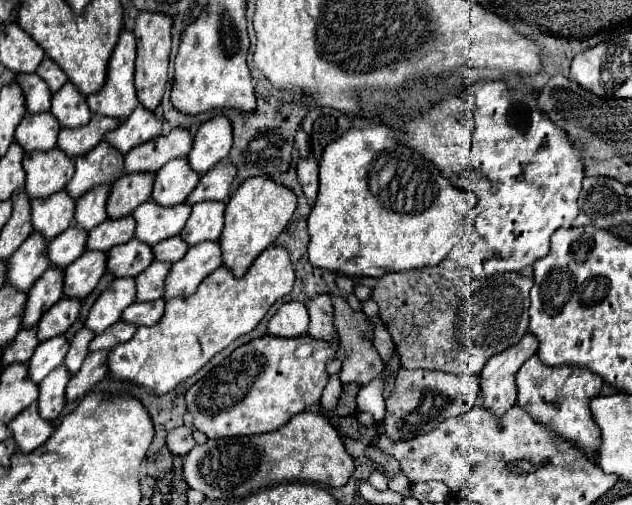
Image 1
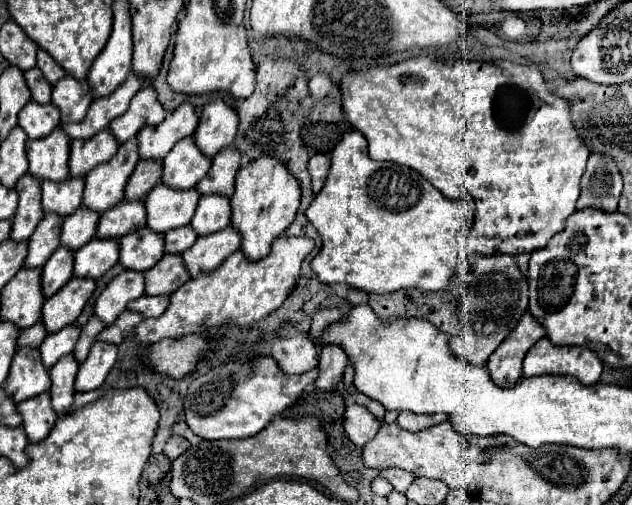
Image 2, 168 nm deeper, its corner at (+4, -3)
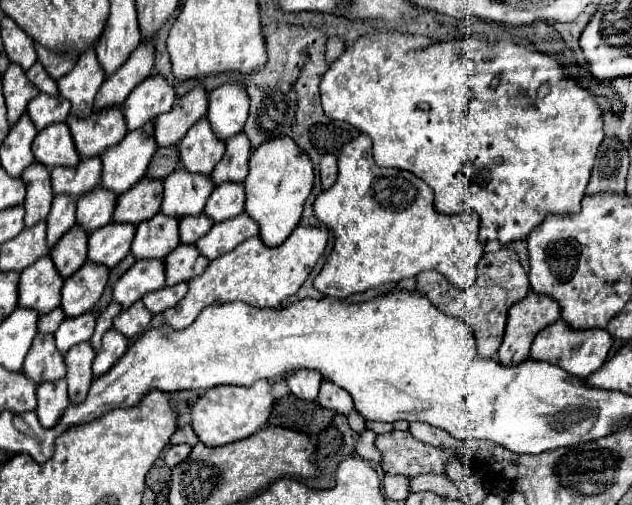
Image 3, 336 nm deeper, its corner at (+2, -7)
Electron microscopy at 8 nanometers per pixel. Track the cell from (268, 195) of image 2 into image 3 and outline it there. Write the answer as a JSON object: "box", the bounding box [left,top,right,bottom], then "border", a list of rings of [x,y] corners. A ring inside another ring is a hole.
{"box":[246,136,314,246],"border":[[[278,136],[258,146],[250,156],[246,186],[246,214],[260,226],[260,238],[266,246],[280,246],[298,226],[304,202],[314,186],[314,166],[310,156],[298,148],[292,138]]]}

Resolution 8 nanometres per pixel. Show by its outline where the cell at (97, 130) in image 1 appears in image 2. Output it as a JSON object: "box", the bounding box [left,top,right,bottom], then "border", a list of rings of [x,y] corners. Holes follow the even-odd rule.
{"box":[60,74,144,140],"border":[[[130,74],[128,80],[112,96],[108,96],[108,98],[96,98],[90,104],[84,122],[80,122],[80,124],[60,124],[60,128],[72,140],[88,140],[88,138],[92,138],[94,134],[106,130],[108,124],[114,118],[122,116],[128,110],[130,100],[142,88],[142,84],[144,82],[140,78],[136,78],[134,74]]]}

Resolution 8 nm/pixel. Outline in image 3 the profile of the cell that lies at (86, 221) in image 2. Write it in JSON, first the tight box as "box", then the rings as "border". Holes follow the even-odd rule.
{"box":[76,186,116,234],"border":[[[96,186],[94,190],[90,190],[90,194],[78,198],[78,212],[76,212],[78,224],[90,234],[102,228],[104,224],[112,222],[114,206],[116,206],[114,194],[106,194],[102,186]]]}

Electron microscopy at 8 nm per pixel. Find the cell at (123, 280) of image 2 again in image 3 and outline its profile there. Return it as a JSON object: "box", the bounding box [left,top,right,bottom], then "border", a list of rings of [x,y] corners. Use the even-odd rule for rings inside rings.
{"box":[112,260,166,308],"border":[[[136,260],[134,266],[116,282],[112,298],[120,302],[122,308],[130,308],[144,294],[160,290],[164,286],[166,286],[166,274],[162,262]]]}

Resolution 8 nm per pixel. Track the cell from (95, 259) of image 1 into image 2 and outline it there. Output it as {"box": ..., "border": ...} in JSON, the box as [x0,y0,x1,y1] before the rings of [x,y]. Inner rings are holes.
{"box":[74,238,118,280],"border":[[[92,238],[74,254],[74,276],[98,280],[118,262],[118,240]]]}

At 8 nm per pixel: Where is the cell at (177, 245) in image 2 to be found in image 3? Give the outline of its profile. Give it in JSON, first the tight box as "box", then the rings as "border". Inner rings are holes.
{"box":[180,214,214,244],"border":[[[200,214],[198,218],[182,218],[180,222],[180,242],[194,244],[200,236],[204,236],[214,222],[206,218],[206,214]]]}

